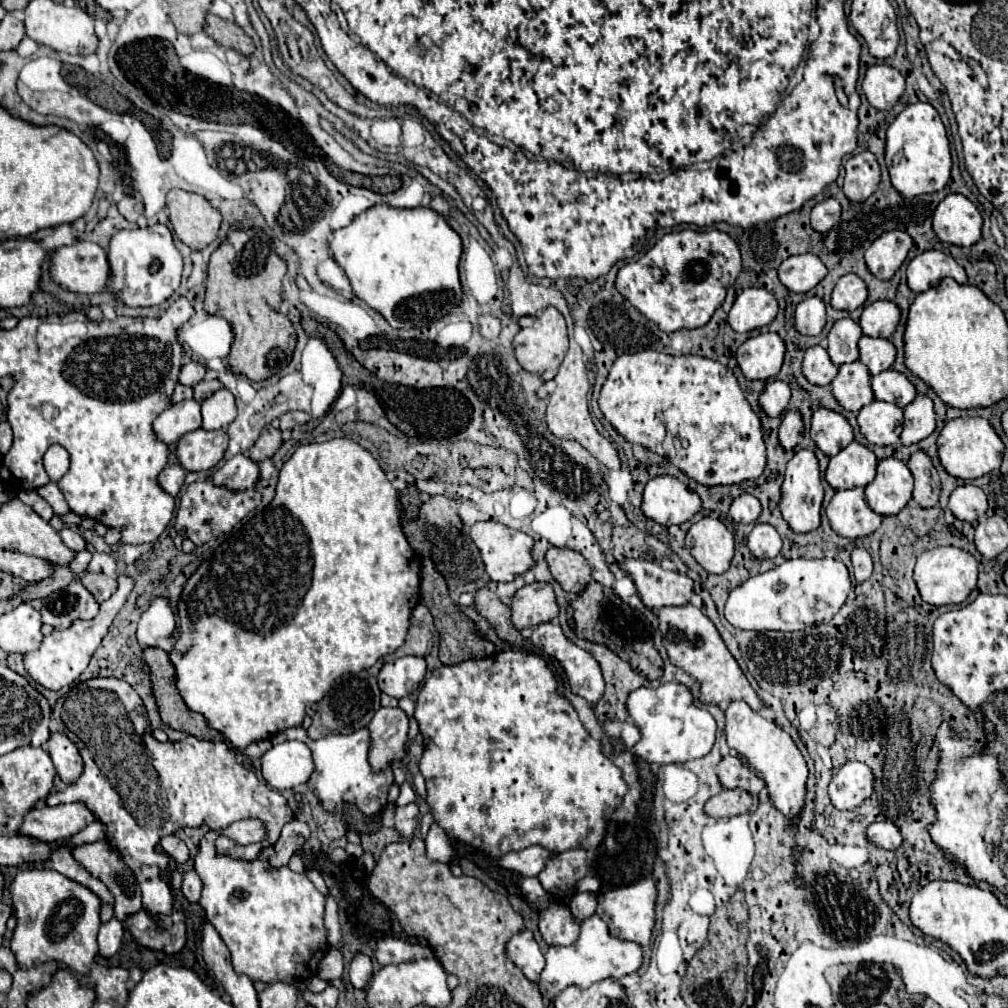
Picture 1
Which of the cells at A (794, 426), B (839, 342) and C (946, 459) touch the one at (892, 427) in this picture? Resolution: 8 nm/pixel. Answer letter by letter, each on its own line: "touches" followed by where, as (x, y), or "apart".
A: apart
B: apart
C: apart

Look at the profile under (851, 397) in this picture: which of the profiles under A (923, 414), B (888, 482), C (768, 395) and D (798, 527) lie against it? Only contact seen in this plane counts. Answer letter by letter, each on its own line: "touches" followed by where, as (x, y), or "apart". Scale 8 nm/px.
A: apart
B: apart
C: apart
D: apart

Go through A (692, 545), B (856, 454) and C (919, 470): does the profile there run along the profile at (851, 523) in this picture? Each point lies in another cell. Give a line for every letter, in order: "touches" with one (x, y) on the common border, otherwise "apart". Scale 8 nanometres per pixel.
A: apart
B: touches (849, 488)
C: apart

